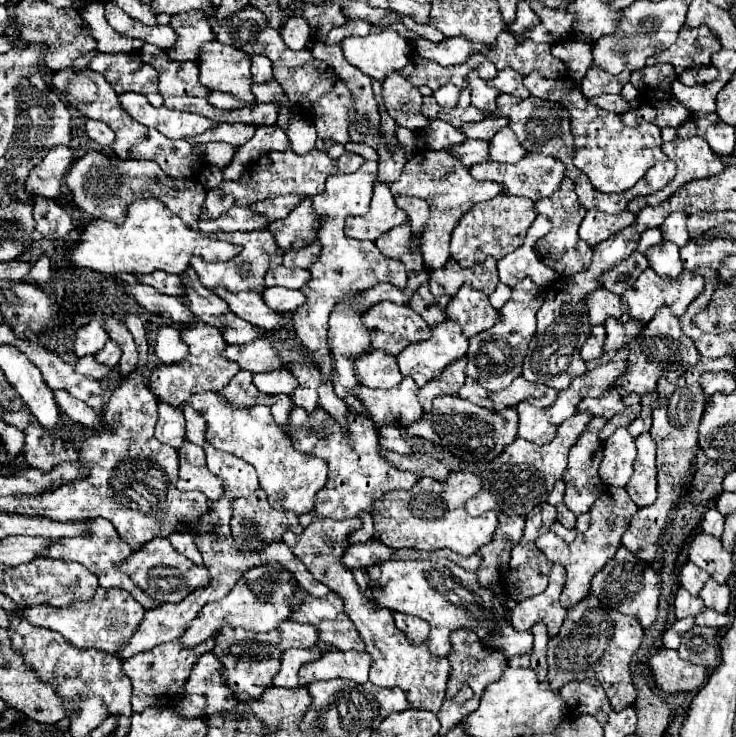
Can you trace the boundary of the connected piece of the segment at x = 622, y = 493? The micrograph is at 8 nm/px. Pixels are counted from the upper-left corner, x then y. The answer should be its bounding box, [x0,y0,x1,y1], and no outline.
[536,486,638,608]

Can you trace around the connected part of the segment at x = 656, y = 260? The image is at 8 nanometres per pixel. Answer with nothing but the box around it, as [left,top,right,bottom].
[646,242,682,278]

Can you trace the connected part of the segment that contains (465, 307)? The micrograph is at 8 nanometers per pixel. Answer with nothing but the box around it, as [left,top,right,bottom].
[446,284,498,338]

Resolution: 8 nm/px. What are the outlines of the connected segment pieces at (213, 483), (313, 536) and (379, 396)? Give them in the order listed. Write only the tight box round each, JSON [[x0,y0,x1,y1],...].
[[178,442,224,502],[284,516,450,713],[354,378,424,430]]

